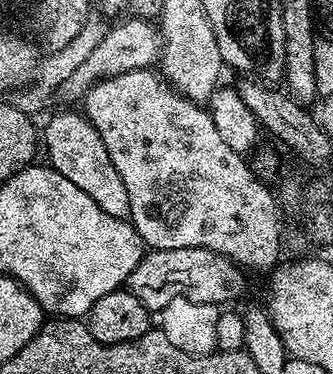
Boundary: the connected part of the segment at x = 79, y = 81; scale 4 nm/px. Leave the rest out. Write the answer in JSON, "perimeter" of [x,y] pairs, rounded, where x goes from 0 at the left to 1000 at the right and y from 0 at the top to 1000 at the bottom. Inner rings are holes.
{"perimeter":[[[396,43],[390,48],[390,53],[336,72],[255,150],[252,160],[231,168],[228,190],[168,235],[162,249],[168,262],[177,259],[204,275],[195,281],[219,281],[210,275],[243,270],[255,249],[291,217],[354,198],[399,193],[408,184],[447,184],[477,163],[489,107],[465,61],[429,45]]]}

